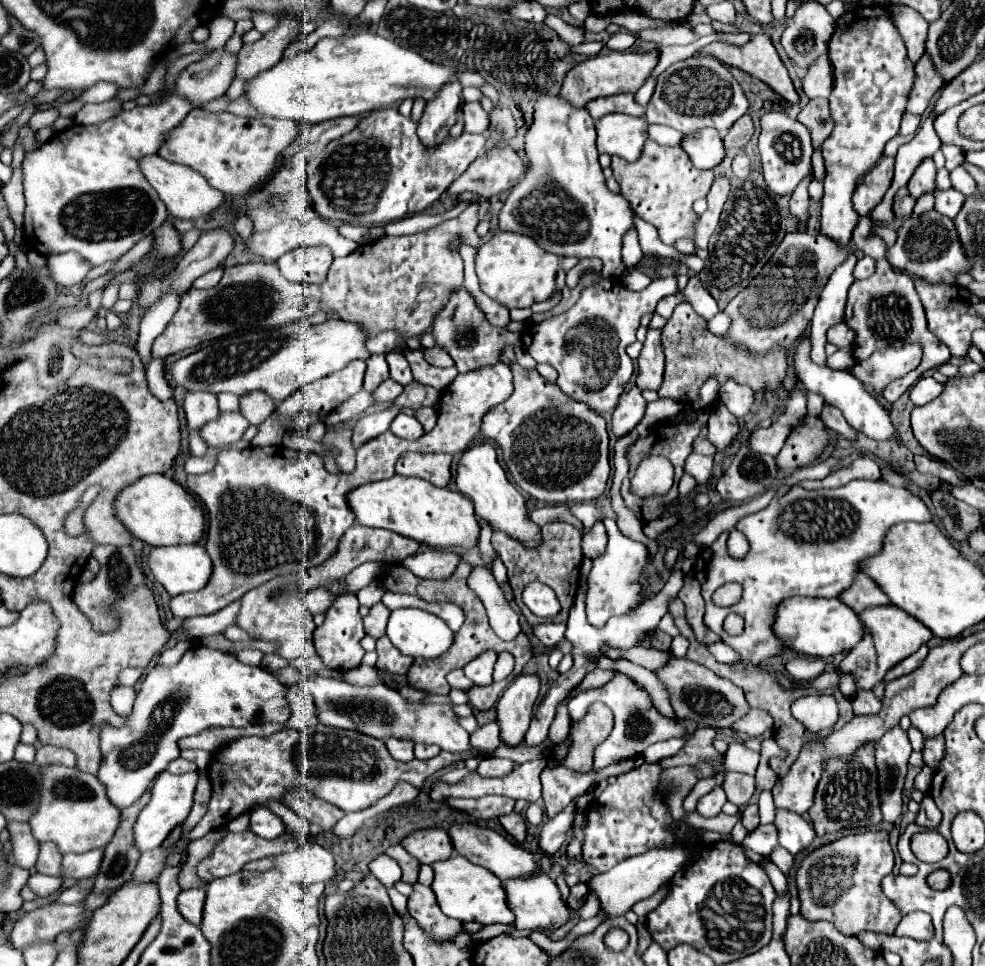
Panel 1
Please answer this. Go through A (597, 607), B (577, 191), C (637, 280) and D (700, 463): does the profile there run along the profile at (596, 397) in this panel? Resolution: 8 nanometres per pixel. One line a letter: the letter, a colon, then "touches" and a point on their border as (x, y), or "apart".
A: apart
B: touches (609, 276)
C: touches (635, 290)
D: apart

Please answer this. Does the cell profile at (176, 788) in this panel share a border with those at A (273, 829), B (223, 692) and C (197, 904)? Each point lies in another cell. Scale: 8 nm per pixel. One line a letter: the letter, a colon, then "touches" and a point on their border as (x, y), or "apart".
A: apart
B: touches (154, 777)
C: apart

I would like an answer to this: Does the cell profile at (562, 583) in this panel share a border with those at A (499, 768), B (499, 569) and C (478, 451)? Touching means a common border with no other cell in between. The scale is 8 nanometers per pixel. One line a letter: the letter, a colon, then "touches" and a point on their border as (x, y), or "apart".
A: apart
B: touches (505, 567)
C: touches (519, 542)

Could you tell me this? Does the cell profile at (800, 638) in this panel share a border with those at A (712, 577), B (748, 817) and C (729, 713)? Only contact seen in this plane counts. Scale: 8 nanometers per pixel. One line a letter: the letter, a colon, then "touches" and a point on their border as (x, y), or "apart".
A: touches (789, 598)
B: apart
C: apart

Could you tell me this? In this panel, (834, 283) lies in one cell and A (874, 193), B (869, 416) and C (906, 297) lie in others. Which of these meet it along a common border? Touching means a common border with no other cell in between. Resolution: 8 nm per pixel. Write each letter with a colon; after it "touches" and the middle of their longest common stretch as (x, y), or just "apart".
A: apart
B: touches (810, 354)
C: touches (846, 300)

